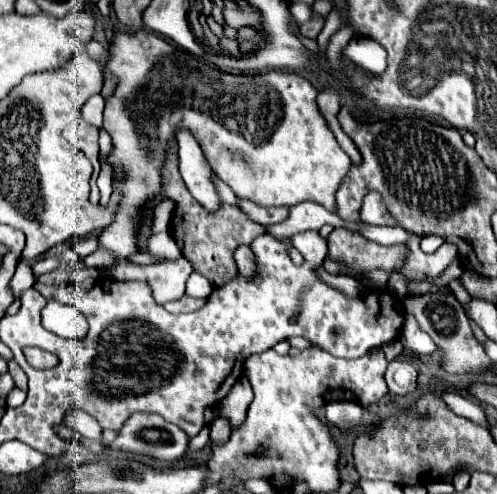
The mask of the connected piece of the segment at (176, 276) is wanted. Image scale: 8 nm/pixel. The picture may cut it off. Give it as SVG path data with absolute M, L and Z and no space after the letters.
M179 258L175 262L165 264L133 264L119 262L109 268L99 270L103 276L113 276L117 280L145 280L155 296L157 304L165 304L171 300L179 300L185 294L185 280L193 272L191 262Z

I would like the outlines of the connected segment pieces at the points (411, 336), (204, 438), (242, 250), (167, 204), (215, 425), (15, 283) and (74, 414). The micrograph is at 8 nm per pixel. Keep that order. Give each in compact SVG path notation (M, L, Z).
M405 314L405 326L403 326L401 342L407 350L411 350L419 356L431 356L439 350L439 346L425 332L421 332L417 320L411 314Z
M204 426L202 430L197 434L197 436L193 437L189 443L189 450L198 450L206 445L210 440L210 428Z
M239 246L237 252L235 252L235 260L239 262L243 276L251 276L255 272L255 262L253 262L255 256L253 256L251 246Z
M161 198L161 202L155 202L153 206L153 222L151 222L151 232L159 232L165 230L169 226L171 220L171 212L173 212L175 204L169 198Z
M217 416L217 418L211 422L211 442L213 442L213 440L221 440L221 438L227 440L229 430L231 430L229 418L225 418L225 416Z
M21 260L17 264L17 270L15 270L13 278L11 278L11 294L13 294L13 298L19 300L21 298L21 292L27 290L27 288L31 288L33 284L35 284L35 276L31 272L31 266Z
M71 410L67 414L67 424L81 432L85 438L91 438L91 440L97 440L97 442L103 442L103 428L99 428L97 420L91 418L89 414L85 414L83 410Z

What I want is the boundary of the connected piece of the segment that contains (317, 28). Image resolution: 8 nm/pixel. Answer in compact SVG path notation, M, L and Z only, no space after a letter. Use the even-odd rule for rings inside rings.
M313 14L311 20L307 20L305 24L301 24L301 34L307 36L307 38L317 38L323 26L325 26L325 18L319 16L319 14Z

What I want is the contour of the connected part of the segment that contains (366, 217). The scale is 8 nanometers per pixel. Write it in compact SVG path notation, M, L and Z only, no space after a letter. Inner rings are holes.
M369 192L361 208L361 220L375 226L395 226L397 222L387 214L387 208L378 192Z

